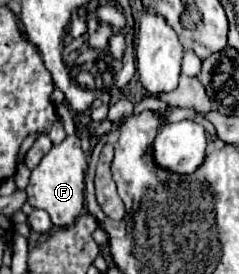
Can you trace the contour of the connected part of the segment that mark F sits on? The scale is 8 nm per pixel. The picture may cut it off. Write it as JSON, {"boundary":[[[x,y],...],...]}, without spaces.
{"boundary":[[[76,135],[66,137],[62,143],[54,145],[48,151],[48,155],[40,161],[36,169],[32,169],[30,183],[26,187],[28,203],[36,209],[48,211],[56,227],[68,227],[80,215],[84,205],[84,169],[86,167],[88,167],[88,157],[80,147],[80,139]]]}

